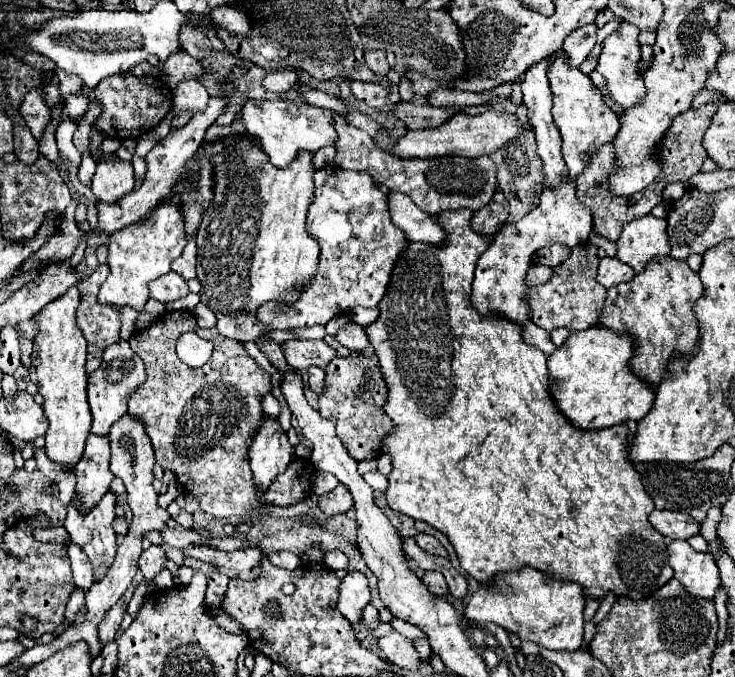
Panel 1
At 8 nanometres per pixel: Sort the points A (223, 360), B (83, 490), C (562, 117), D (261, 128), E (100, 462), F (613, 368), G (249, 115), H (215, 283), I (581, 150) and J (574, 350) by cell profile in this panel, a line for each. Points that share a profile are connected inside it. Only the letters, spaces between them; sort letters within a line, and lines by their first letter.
A
B E
C I
D G
F J
H

